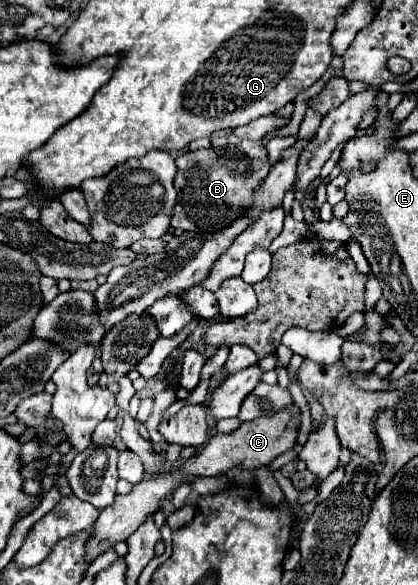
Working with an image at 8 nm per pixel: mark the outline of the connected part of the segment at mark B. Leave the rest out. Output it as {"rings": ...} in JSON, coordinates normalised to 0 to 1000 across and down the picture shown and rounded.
{"rings":[[[577,239],[567,250],[443,260],[423,270],[423,352],[409,373],[414,390],[462,397],[519,397],[581,369],[605,349],[605,328],[629,318],[648,291],[639,253],[624,243]]]}

